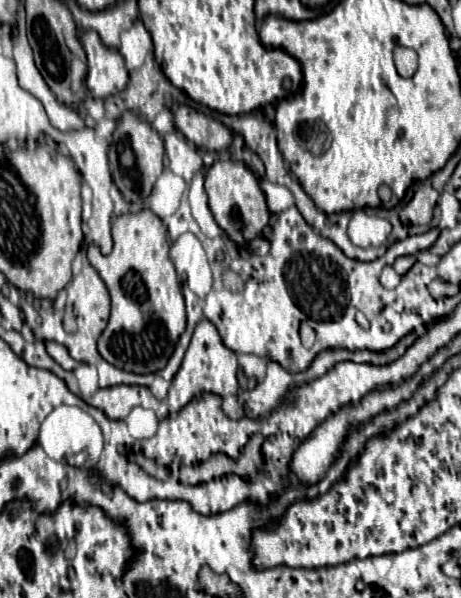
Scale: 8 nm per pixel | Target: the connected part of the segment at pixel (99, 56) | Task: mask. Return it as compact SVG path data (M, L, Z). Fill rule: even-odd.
M81 30L79 40L87 54L87 78L85 84L95 98L107 98L125 90L129 72L119 50L101 42L95 30Z

